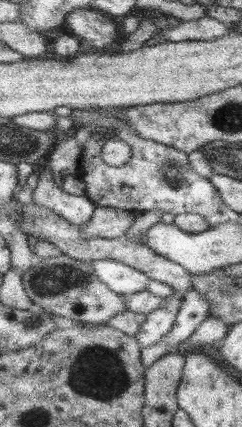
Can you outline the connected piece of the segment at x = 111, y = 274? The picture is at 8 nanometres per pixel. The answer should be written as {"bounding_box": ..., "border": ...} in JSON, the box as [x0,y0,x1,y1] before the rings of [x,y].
{"bounding_box":[90,259,149,296],"border":[[[95,259],[90,265],[100,281],[122,296],[144,291],[148,285],[149,277],[131,265],[111,259]]]}

